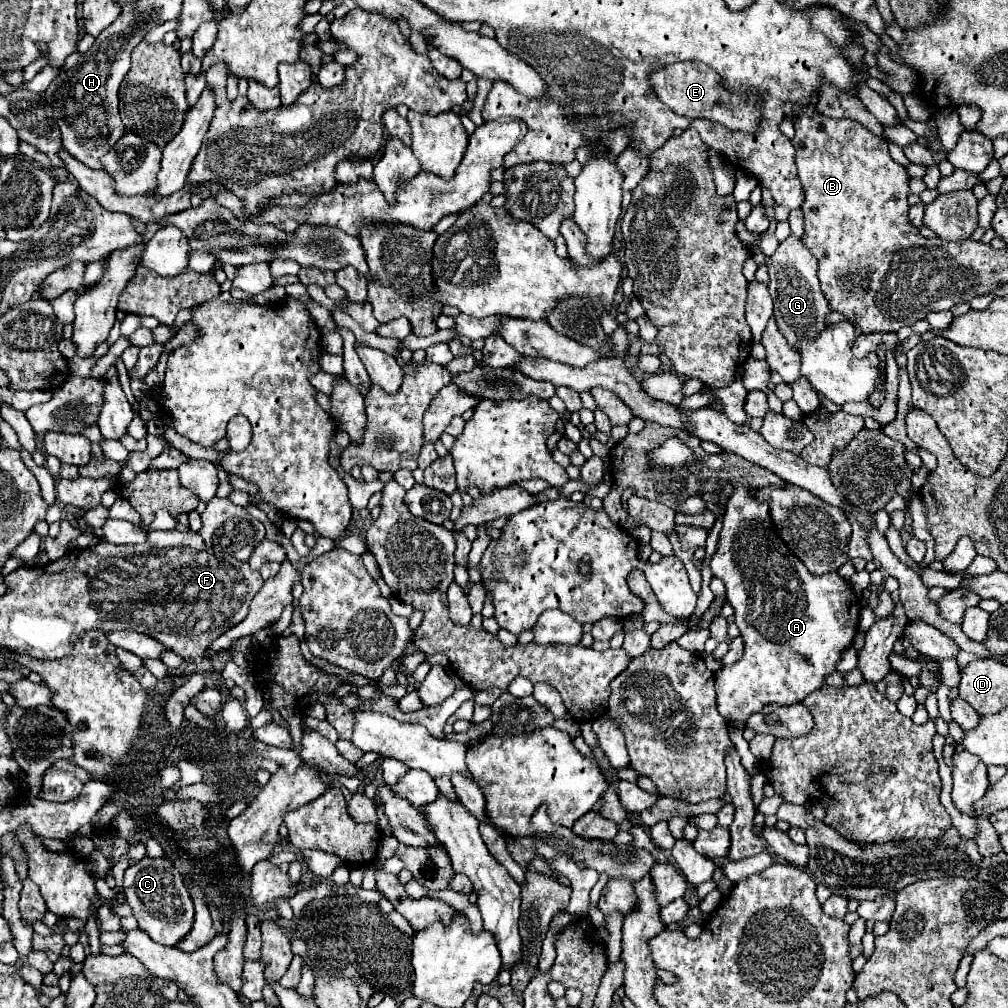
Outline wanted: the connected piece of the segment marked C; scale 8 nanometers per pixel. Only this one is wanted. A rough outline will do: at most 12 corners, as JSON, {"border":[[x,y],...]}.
{"border":[[140,859],[122,891],[138,927],[176,947],[194,903],[170,859]]}

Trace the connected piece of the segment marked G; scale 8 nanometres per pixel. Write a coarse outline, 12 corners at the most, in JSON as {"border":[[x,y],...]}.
{"border":[[790,233],[768,265],[778,329],[790,343],[826,327],[818,261]]}

